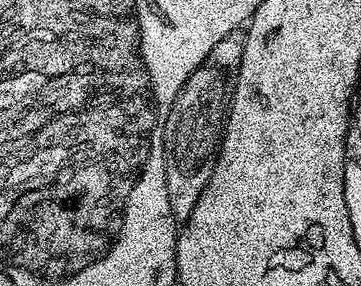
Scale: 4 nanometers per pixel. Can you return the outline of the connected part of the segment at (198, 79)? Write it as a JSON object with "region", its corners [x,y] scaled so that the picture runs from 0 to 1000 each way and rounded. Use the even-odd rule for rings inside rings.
{"region":[[[668,101],[620,126],[609,154],[598,154],[598,168],[576,182],[554,238],[543,238],[543,252],[521,266],[465,392],[465,420],[449,451],[449,500],[460,563],[465,713],[476,727],[485,780],[512,783],[521,755],[532,755],[532,727],[543,727],[543,699],[554,699],[593,598],[679,150],[681,122]]]}

